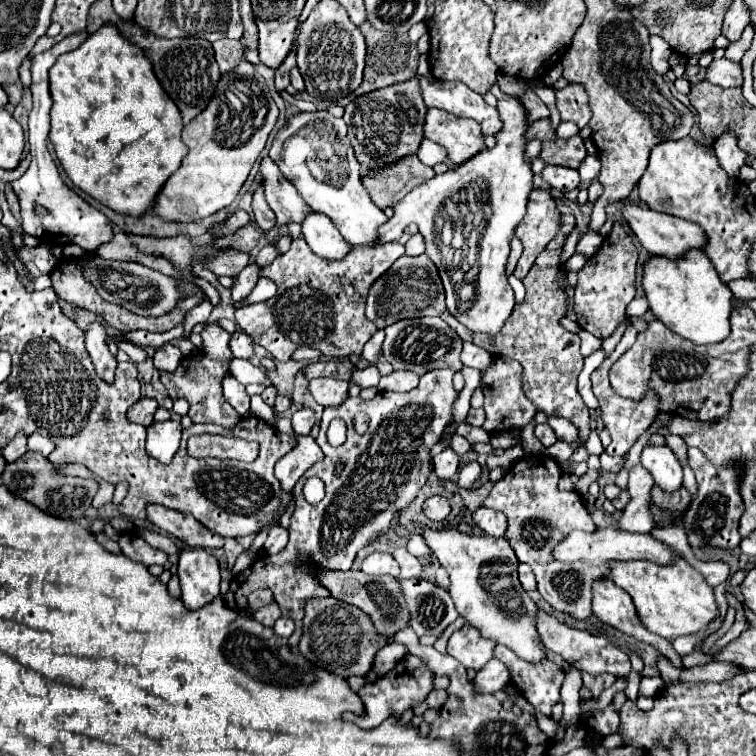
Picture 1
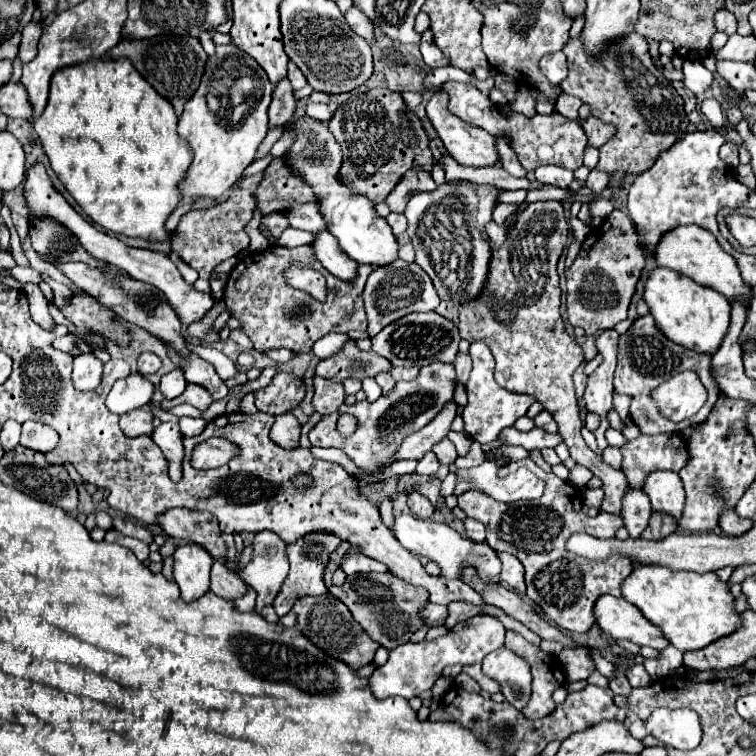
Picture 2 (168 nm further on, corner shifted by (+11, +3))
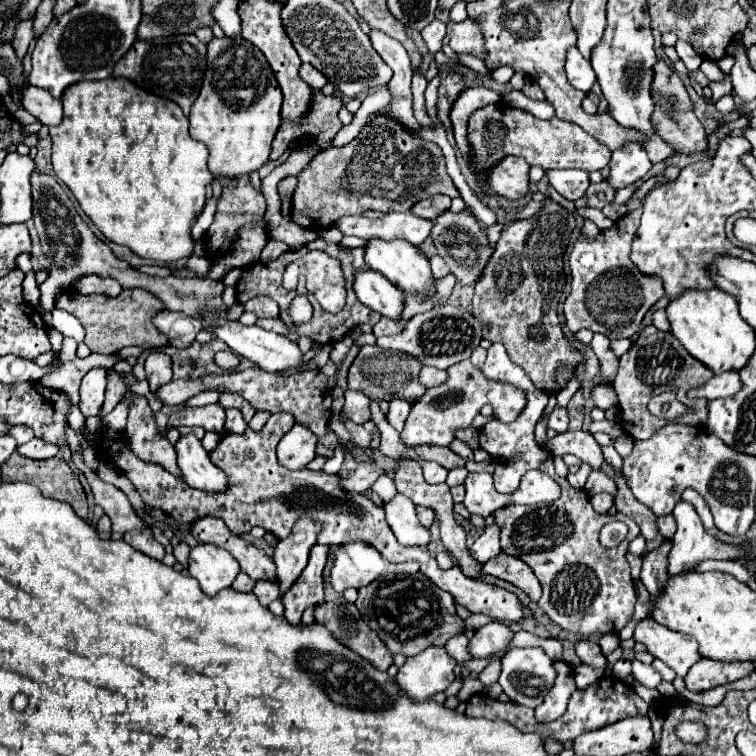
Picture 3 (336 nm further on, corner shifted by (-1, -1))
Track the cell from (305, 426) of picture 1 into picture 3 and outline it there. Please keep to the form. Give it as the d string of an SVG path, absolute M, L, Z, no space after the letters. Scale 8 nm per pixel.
M294 424L278 442L278 460L288 470L306 468L316 458L316 434L304 424Z

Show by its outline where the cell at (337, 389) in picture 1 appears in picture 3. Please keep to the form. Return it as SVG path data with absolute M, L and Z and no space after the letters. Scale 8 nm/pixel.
M346 390L344 392L344 406L342 406L342 414L346 418L350 418L356 424L364 424L370 418L370 410L368 410L368 402L370 398L360 394L360 392L352 392Z

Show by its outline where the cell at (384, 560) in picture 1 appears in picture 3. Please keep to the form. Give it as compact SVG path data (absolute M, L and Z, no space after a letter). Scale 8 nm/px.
M364 542L344 544L336 550L336 560L330 572L330 582L336 592L344 588L362 588L382 574L414 574L418 572L416 562L388 564L378 550Z

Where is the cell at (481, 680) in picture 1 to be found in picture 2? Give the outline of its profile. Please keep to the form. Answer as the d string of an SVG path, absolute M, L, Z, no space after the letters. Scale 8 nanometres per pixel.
M508 648L494 650L482 662L482 670L486 676L500 684L500 692L514 708L524 708L530 698L530 666Z

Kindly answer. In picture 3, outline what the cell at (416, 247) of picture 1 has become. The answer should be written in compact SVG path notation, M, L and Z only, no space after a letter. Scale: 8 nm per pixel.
M432 256L432 258L430 258L430 266L432 266L434 278L442 278L442 276L446 276L446 274L450 272L448 266L444 264L444 260L442 260L440 256Z

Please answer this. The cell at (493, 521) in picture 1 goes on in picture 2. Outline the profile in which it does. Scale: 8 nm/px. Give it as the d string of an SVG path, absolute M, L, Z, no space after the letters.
M466 518L466 538L470 538L472 542L484 542L486 538L486 528L482 522L476 522L472 518Z

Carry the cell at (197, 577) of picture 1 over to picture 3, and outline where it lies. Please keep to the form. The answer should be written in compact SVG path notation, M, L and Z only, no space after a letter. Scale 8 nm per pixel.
M198 544L190 552L188 572L198 580L206 596L216 596L234 582L240 566L226 550L214 544Z

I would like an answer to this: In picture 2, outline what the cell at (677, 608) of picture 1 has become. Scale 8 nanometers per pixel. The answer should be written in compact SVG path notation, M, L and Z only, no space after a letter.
M638 566L622 584L624 598L634 604L652 624L660 626L664 636L678 650L700 650L736 630L742 624L734 608L734 594L716 572L688 572L666 566Z

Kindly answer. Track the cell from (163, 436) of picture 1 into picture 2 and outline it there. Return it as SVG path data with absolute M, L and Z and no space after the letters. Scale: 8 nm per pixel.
M174 422L160 424L154 430L152 440L160 446L160 450L164 452L164 456L168 460L168 474L170 474L172 482L180 482L180 478L182 478L182 460L184 460L184 444L182 444L180 426L174 424Z

